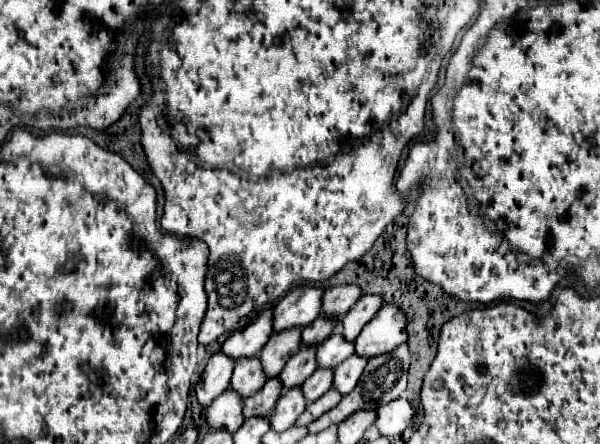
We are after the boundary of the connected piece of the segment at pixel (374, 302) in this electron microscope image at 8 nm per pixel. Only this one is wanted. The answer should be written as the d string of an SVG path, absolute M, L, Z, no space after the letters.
M364 295L344 317L342 317L342 335L348 339L348 341L354 341L362 327L380 311L382 307L382 297L380 295Z

